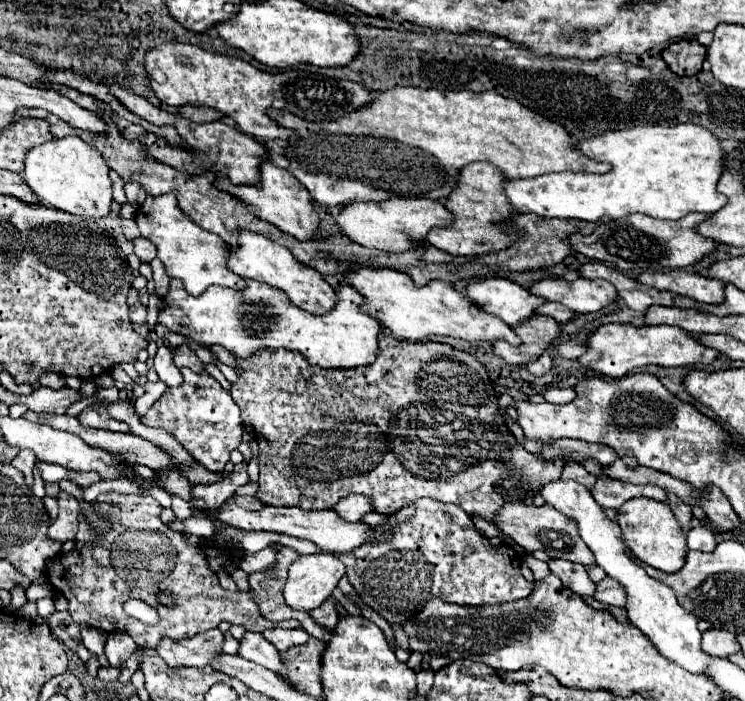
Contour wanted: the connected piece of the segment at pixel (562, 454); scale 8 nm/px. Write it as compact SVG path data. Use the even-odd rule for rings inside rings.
M561 438L561 440L555 440L551 444L545 444L541 450L541 456L545 460L549 460L549 458L575 460L575 462L597 460L599 464L611 464L617 458L617 454L609 446L591 444L591 442L573 440L573 438Z

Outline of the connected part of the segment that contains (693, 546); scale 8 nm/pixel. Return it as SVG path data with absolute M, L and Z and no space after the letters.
M699 526L687 532L687 546L689 550L701 550L701 552L713 552L717 546L717 538L713 530Z

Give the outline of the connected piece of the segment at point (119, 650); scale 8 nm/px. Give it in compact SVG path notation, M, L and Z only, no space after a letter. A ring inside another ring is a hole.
M115 632L111 636L107 636L107 644L105 644L105 656L109 660L111 666L119 666L123 660L127 660L133 652L137 650L135 642L131 640L129 634L123 632Z

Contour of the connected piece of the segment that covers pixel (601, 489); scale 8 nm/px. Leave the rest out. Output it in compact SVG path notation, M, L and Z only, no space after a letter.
M597 480L591 488L591 494L603 508L619 508L623 502L639 496L655 498L661 502L665 498L665 490L655 484L627 484L619 480Z

